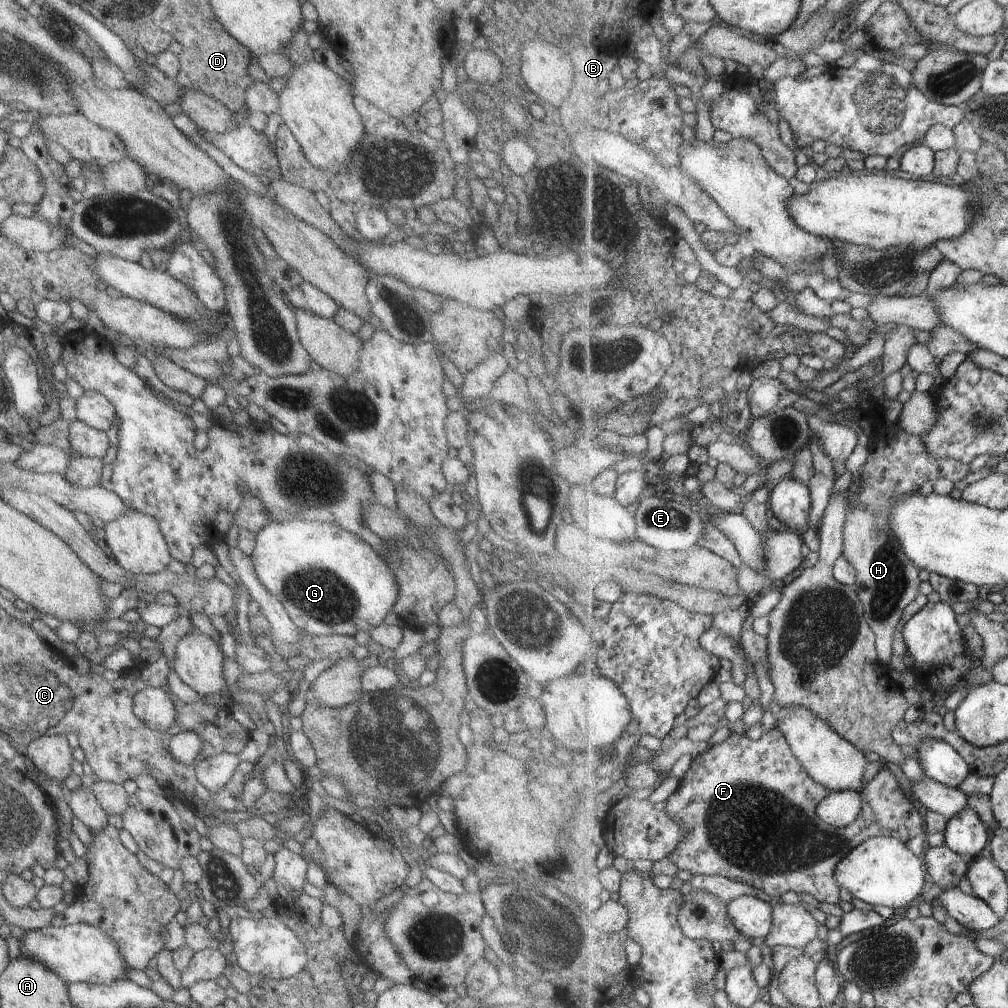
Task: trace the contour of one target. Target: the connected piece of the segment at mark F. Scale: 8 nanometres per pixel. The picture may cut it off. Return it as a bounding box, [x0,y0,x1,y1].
[666,726,927,904]

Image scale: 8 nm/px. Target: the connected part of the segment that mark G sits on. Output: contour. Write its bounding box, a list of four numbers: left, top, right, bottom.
[247,519,398,637]

